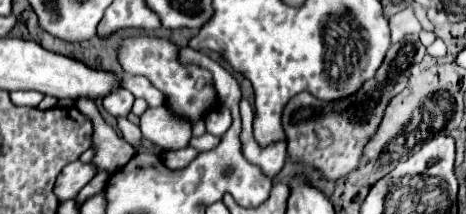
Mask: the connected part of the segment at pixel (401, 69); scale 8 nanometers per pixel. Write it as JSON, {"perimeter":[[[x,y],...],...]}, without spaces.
{"perimeter":[[[404,39],[392,45],[386,53],[380,71],[376,73],[376,79],[364,83],[364,87],[348,99],[336,103],[322,103],[310,93],[294,95],[282,111],[282,127],[288,137],[288,153],[292,155],[292,159],[320,169],[326,179],[340,179],[348,175],[348,171],[356,169],[360,149],[364,149],[364,143],[376,133],[386,105],[408,83],[410,67],[416,57],[416,45],[418,39],[414,43]]]}

